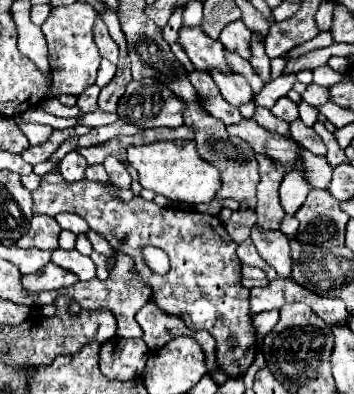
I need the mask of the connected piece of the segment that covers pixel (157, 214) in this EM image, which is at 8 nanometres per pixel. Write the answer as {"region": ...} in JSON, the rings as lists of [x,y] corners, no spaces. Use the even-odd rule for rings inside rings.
{"region":[[[58,170],[46,172],[42,184],[32,192],[34,214],[56,216],[60,212],[74,212],[82,216],[88,226],[104,236],[116,252],[134,258],[142,278],[152,286],[152,300],[166,312],[180,316],[192,330],[208,330],[218,346],[218,364],[228,376],[242,376],[256,356],[256,336],[252,318],[248,316],[250,290],[240,282],[240,260],[236,256],[238,244],[230,238],[220,218],[178,208],[162,208],[154,200],[134,196],[124,202],[112,196],[112,188],[82,178],[74,184],[66,182]],[[158,246],[170,256],[170,270],[158,276],[144,264],[142,248]],[[236,340],[236,346],[230,344]]]}

